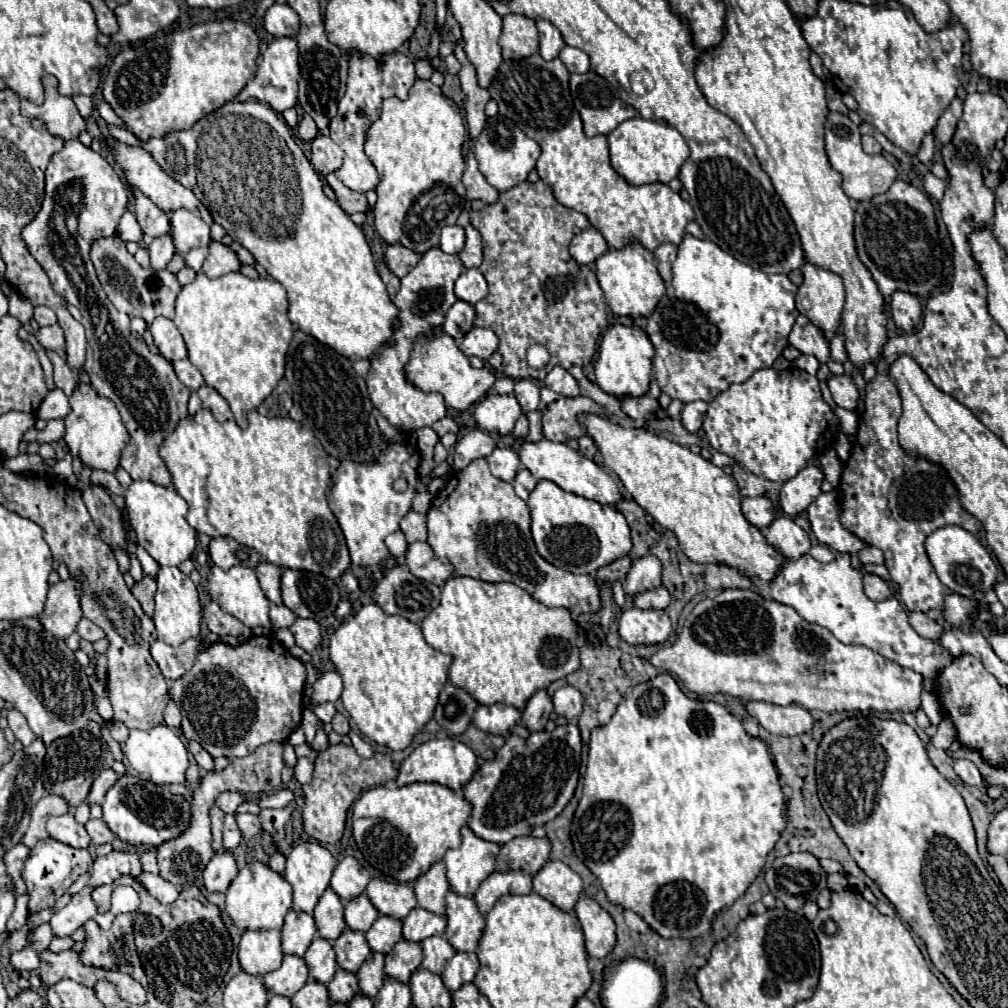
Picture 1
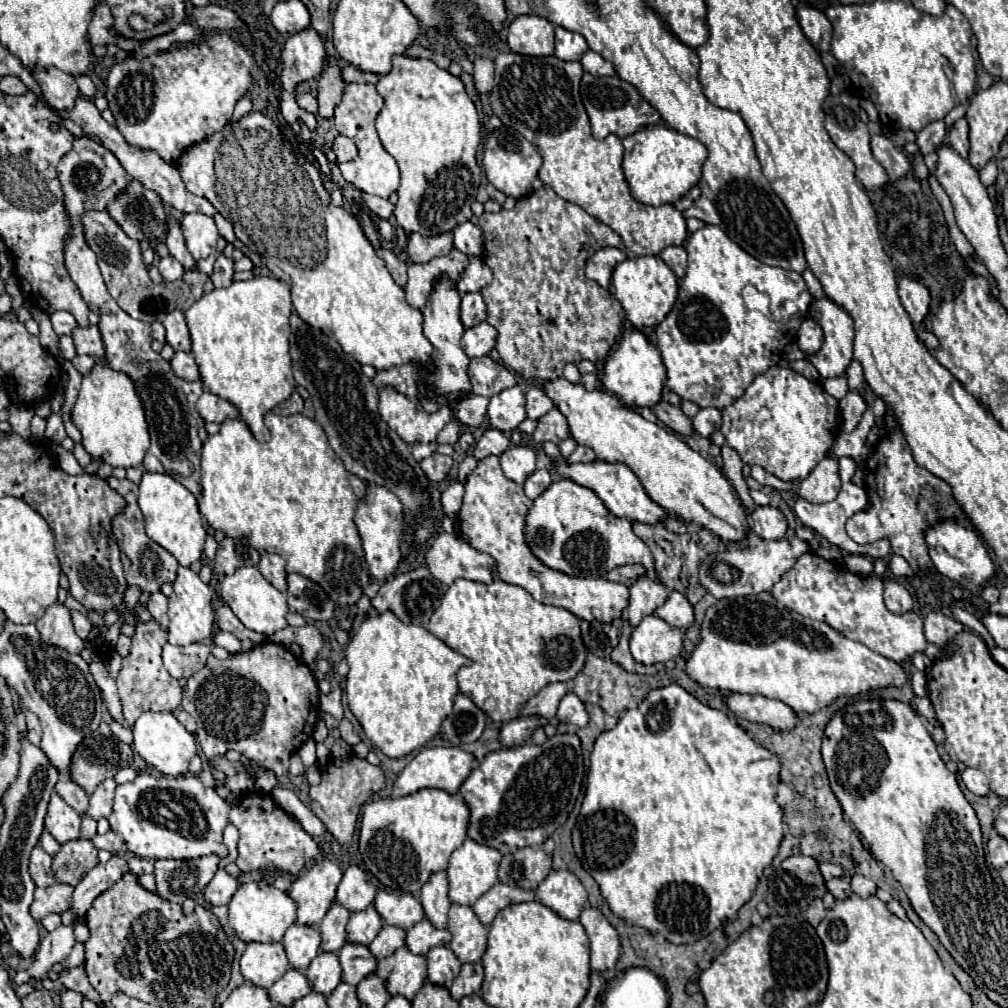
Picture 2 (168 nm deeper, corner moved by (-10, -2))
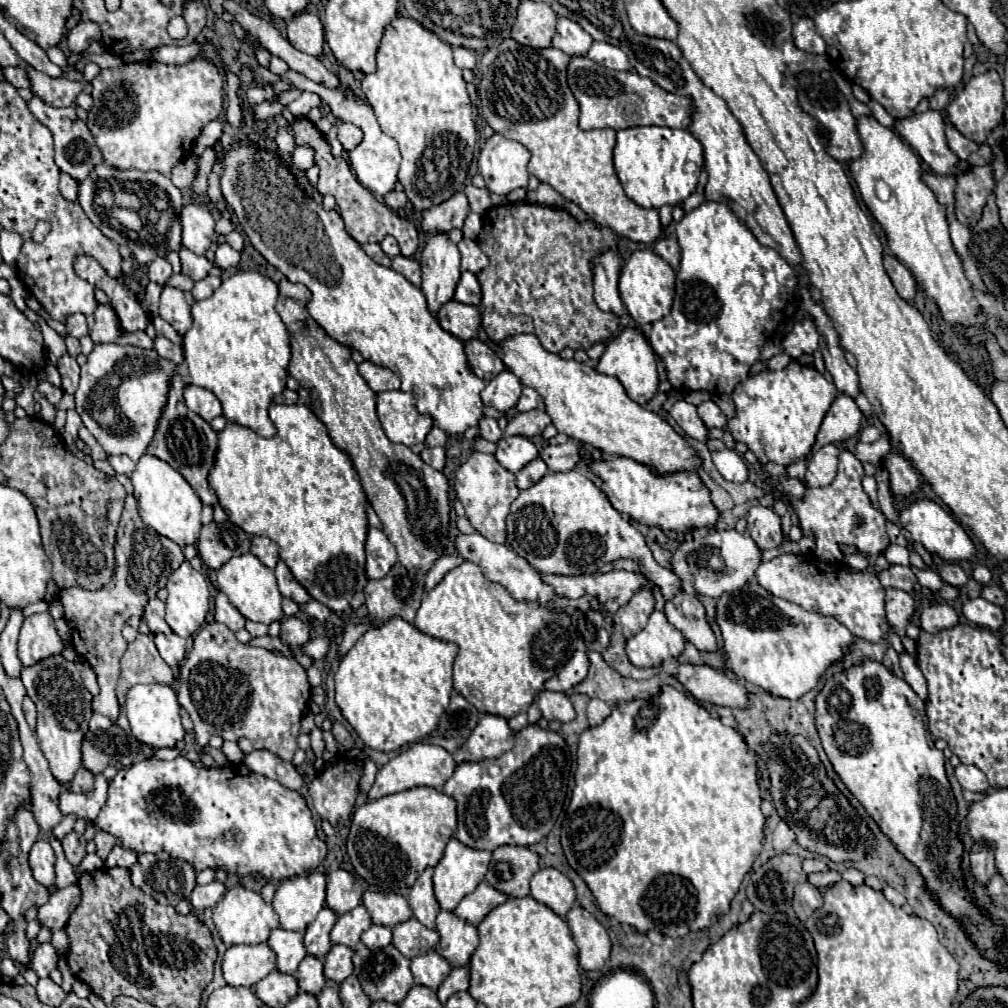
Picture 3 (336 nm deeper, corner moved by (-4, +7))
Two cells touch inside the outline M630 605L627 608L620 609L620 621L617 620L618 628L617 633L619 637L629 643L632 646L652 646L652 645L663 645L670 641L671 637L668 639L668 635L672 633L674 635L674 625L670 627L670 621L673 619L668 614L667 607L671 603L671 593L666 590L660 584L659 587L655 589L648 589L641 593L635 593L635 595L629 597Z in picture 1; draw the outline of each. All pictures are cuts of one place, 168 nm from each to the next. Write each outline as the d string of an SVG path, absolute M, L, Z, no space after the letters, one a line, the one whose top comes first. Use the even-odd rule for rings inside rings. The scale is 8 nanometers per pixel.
M660 584L655 589L648 589L629 597L630 603L640 609L665 609L671 603L671 593Z
M629 605L620 609L620 621L617 620L619 637L632 646L663 645L670 641L668 635L674 635L673 619L665 609L640 609Z

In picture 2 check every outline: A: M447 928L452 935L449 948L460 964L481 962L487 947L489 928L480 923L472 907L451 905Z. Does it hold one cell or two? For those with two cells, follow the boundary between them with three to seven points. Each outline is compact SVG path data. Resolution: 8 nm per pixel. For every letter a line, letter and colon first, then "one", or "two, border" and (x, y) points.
A: one

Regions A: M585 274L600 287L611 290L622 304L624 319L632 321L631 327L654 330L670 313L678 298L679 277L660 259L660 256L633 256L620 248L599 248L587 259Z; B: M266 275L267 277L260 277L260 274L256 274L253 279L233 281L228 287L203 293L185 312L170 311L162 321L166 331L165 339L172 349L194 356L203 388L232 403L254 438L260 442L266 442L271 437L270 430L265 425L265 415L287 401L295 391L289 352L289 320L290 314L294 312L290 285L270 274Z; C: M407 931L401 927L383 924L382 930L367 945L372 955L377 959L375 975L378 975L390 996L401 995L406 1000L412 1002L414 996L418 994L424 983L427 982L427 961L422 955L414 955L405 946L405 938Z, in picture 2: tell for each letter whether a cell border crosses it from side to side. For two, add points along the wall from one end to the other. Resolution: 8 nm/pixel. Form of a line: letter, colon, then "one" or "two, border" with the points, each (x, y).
A: two, border (630, 255), (614, 266), (610, 274), (611, 289)
B: two, border (185, 312), (184, 318), (190, 336), (191, 352)
C: two, border (405, 946), (400, 946), (388, 956), (377, 960)

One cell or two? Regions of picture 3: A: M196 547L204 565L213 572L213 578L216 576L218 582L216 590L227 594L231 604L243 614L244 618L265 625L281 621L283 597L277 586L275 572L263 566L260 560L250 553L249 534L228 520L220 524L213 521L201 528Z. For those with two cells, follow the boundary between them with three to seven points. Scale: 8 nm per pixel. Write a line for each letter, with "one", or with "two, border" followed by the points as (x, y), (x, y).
A: two, border (249, 553), (230, 557), (213, 572)

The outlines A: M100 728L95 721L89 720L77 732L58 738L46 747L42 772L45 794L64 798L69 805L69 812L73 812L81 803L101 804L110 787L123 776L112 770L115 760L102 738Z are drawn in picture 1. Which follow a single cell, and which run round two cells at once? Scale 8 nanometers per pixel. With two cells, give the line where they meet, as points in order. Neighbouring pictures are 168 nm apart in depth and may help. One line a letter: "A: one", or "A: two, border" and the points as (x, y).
A: two, border (111, 768), (104, 769), (92, 782), (87, 794), (87, 801)

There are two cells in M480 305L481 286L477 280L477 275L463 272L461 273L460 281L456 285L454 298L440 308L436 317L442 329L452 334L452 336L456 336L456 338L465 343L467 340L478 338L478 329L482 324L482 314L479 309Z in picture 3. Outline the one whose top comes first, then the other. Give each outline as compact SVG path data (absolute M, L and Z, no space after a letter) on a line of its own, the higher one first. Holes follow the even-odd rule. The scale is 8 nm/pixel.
M468 272L461 273L453 299L460 304L480 307L481 286L477 280L477 275Z
M452 299L440 308L436 317L442 329L463 343L478 338L478 329L482 324L479 307L460 304Z

